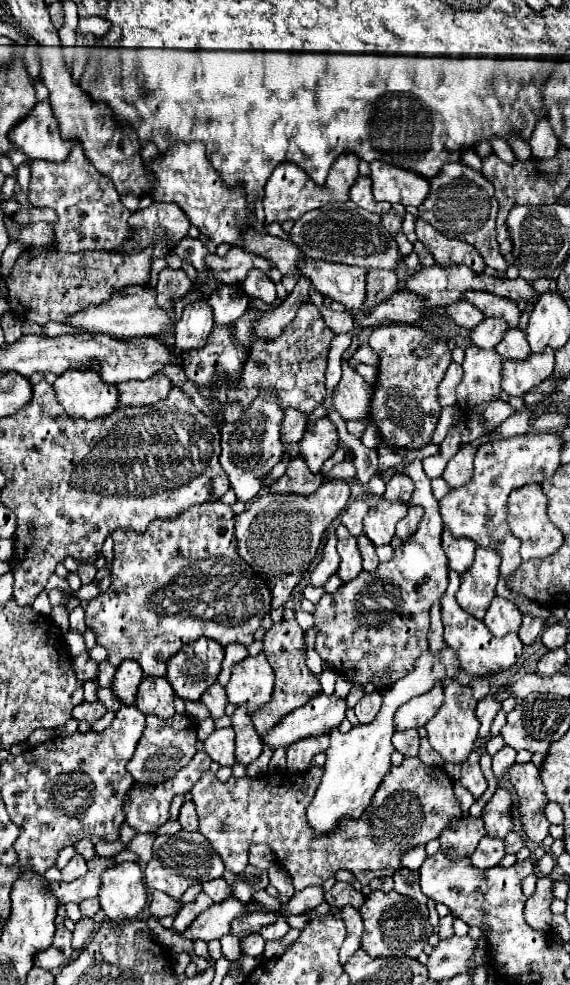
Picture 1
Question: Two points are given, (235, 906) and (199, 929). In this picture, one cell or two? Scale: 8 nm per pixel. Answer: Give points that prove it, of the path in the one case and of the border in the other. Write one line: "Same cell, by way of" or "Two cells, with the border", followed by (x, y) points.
Same cell, by way of (216, 917)

